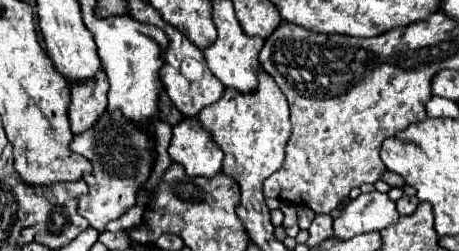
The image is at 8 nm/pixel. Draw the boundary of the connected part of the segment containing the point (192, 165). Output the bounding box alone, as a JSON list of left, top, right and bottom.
[169,118,223,176]

